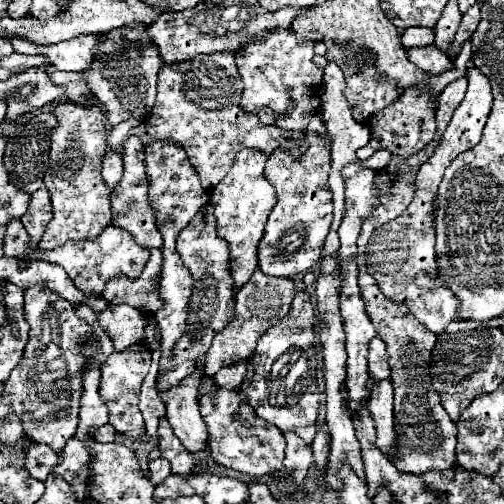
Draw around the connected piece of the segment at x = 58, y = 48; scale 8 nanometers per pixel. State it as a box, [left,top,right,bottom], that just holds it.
[11,36,97,72]

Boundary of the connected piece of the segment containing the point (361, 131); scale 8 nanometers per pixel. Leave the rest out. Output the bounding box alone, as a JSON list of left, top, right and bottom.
[321,64,369,228]

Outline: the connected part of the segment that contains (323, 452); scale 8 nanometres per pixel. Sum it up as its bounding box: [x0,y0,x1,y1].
[311,432,329,468]

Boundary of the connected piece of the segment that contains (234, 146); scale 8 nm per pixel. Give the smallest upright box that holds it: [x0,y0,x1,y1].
[147,54,305,192]

